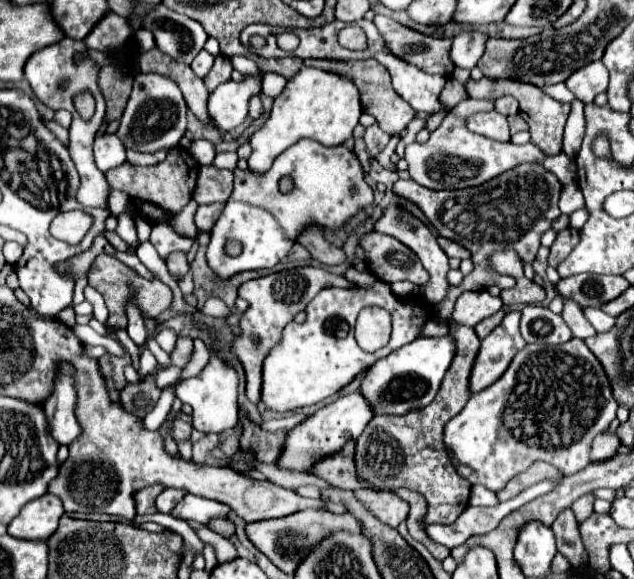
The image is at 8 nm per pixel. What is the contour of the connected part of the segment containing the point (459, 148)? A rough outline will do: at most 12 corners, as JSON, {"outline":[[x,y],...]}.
{"outline":[[466,98],[428,142],[408,144],[412,180],[432,190],[480,186],[524,162],[568,186],[574,160],[466,130],[492,100]]}

